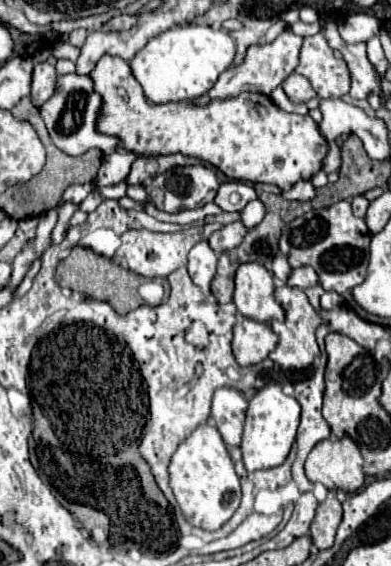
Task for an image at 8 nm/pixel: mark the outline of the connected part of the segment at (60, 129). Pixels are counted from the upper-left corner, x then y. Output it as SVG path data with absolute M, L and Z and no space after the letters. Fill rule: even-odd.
M65 74L57 80L57 92L47 100L41 108L41 116L47 124L53 144L69 156L81 156L91 148L99 148L103 154L113 154L121 148L121 140L115 136L101 134L95 128L95 120L99 118L99 94L93 90L91 76Z

